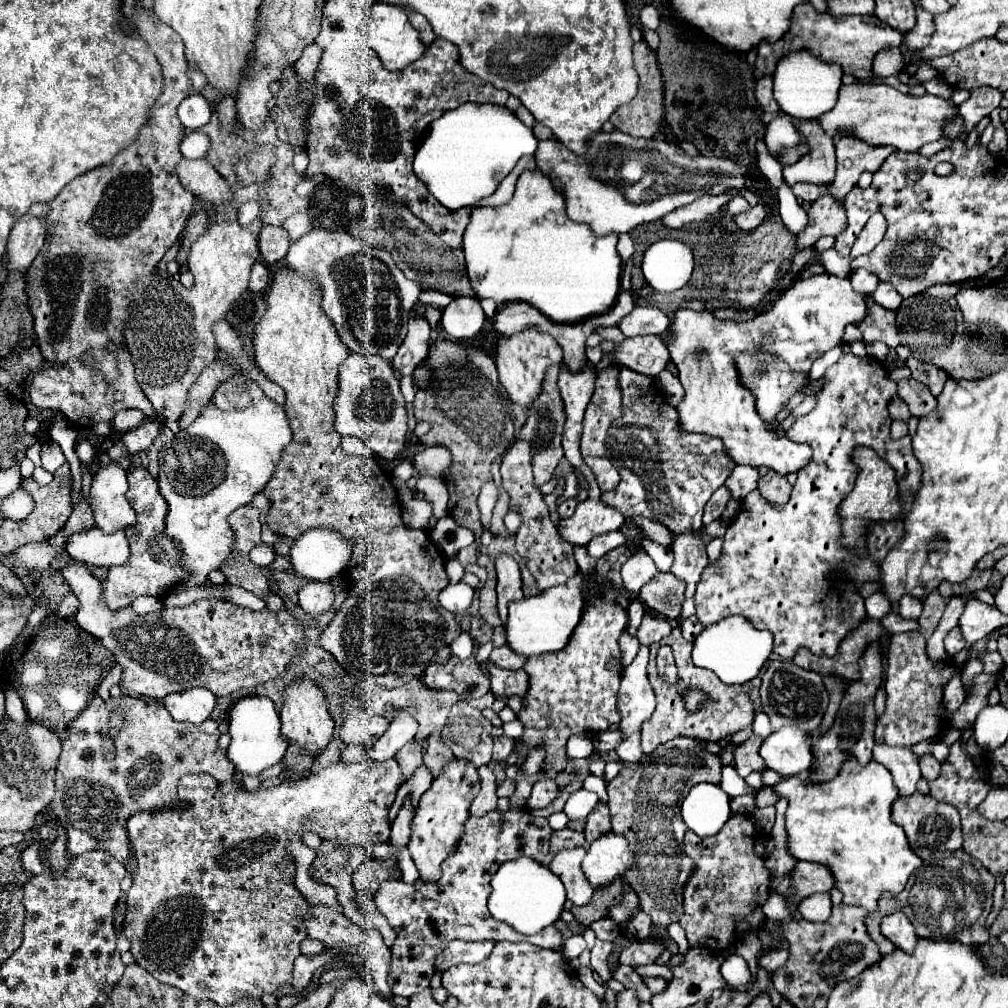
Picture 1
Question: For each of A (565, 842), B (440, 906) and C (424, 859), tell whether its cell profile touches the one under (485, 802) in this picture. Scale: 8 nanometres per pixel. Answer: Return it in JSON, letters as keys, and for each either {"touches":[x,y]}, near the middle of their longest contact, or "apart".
{"A":"apart","B":{"touches":[483,815]},"C":{"touches":[476,794]}}

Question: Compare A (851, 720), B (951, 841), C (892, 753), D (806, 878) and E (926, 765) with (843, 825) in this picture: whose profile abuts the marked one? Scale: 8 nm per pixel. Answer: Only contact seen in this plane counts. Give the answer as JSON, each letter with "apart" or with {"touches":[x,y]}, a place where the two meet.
{"A":{"touches":[838,772]},"B":{"touches":[904,831]},"C":{"touches":[890,773]},"D":{"touches":[822,865]},"E":"apart"}

